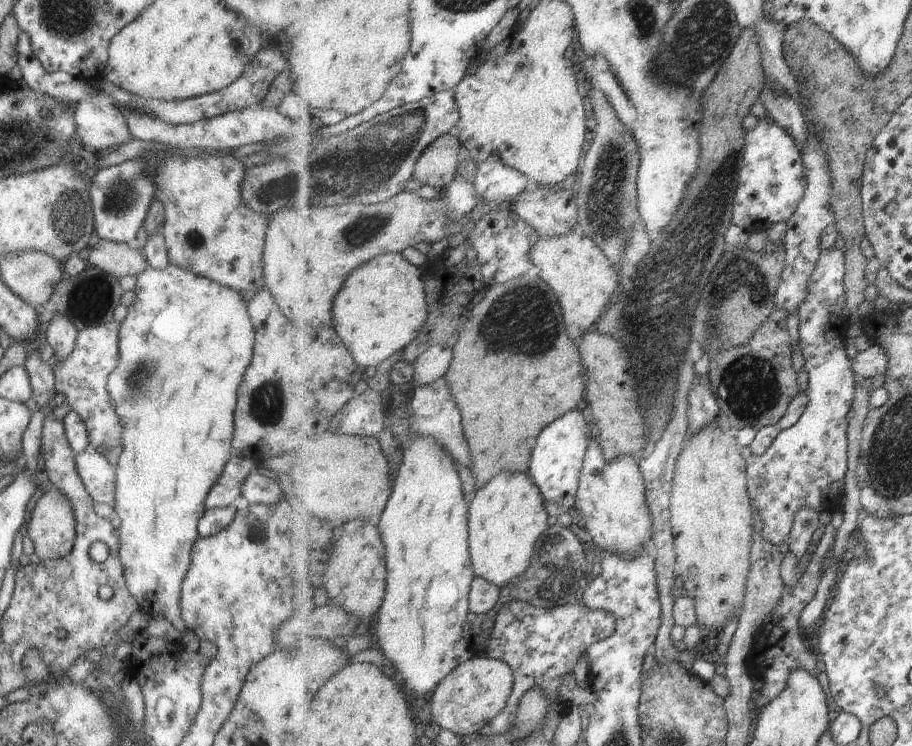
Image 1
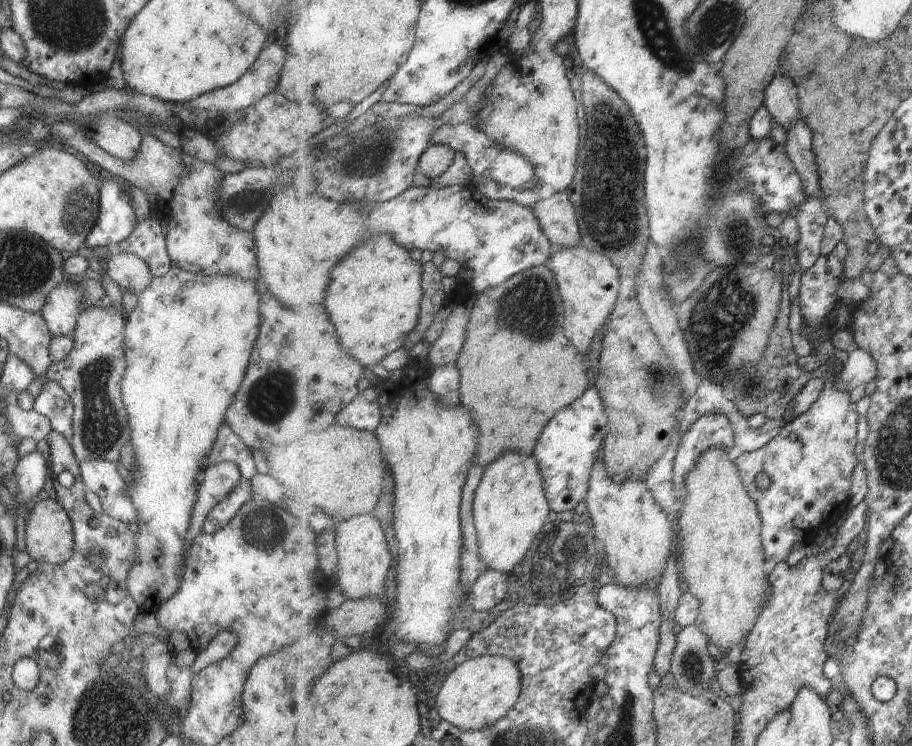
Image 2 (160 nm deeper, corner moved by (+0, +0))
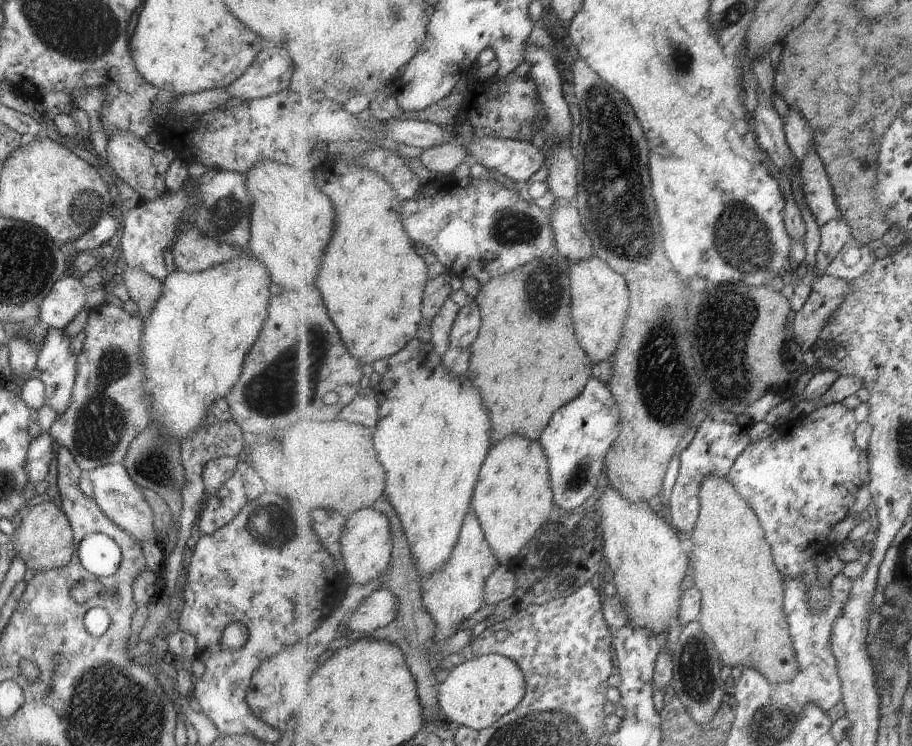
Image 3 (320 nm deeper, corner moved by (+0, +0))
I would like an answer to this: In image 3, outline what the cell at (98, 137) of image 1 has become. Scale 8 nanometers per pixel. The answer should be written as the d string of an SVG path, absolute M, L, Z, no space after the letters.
M115 131L107 137L105 152L112 172L125 184L131 186L142 202L156 199L165 191L163 179L173 156L167 156L164 150L154 151L134 134L127 131Z

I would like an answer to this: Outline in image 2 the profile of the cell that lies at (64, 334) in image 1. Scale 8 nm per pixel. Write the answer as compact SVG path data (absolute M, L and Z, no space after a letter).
M61 282L46 294L39 313L52 336L73 332L78 308L82 302L81 291L75 283Z

